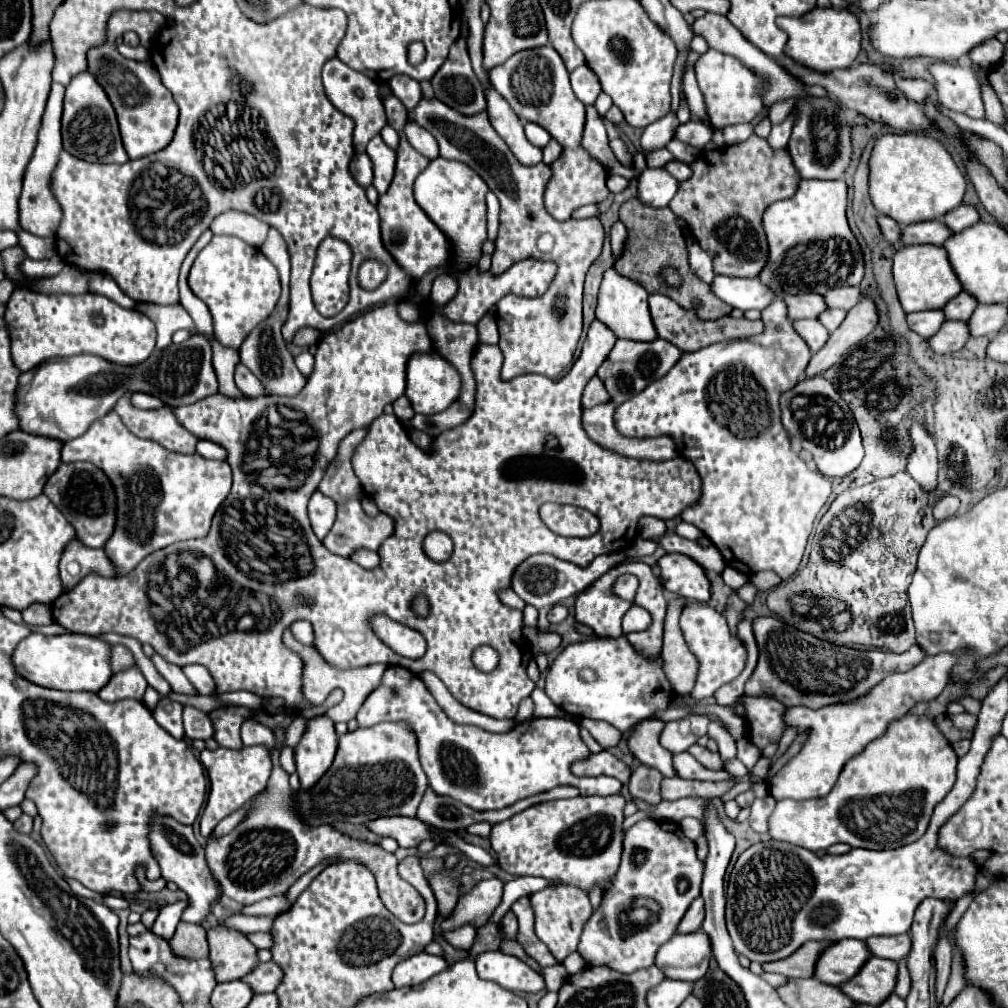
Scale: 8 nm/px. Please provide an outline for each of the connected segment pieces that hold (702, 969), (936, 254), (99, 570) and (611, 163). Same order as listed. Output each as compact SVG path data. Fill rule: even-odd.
M706 932L676 934L656 954L656 966L672 980L696 982L708 972L712 946Z
M922 244L922 246L904 246L894 254L894 282L896 292L902 302L902 308L910 312L918 310L936 310L946 306L950 298L954 298L958 292L962 292L962 284L958 276L954 274L948 254L942 246Z
M72 540L60 560L60 580L62 580L62 590L68 592L72 590L84 576L88 574L98 574L98 576L112 576L114 568L112 564L106 560L108 556L104 554L104 550L90 550L90 548L82 548L78 544L78 540Z
M594 105L586 107L586 128L584 128L584 140L582 146L590 152L596 154L598 162L602 162L608 170L612 170L614 174L620 174L628 180L637 179L641 172L636 168L624 168L616 156L612 154L610 146L608 146L608 136L606 136L606 126L602 116L596 112Z

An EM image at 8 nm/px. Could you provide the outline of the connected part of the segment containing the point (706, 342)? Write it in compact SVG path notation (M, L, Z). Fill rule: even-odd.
M652 294L650 296L650 314L654 320L654 326L658 330L658 336L676 344L680 350L684 352L694 352L698 348L716 344L716 342L724 342L724 340L736 340L736 338L750 338L756 336L764 330L762 320L746 320L746 318L732 318L732 316L724 316L718 320L700 320L694 312L690 310L682 310L674 300L662 296L662 294Z

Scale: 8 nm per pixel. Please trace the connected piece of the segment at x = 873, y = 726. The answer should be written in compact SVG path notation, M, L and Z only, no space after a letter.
M956 654L928 656L918 666L902 674L890 674L890 678L884 678L878 686L874 686L872 690L868 690L856 700L830 704L818 710L810 710L802 706L788 708L784 714L786 728L788 724L810 724L808 726L810 732L800 752L794 758L790 758L770 780L770 788L768 788L770 796L774 800L784 800L784 798L810 800L810 798L826 796L836 784L836 778L840 776L844 764L852 756L860 754L866 742L872 742L874 738L882 736L886 726L892 720L898 720L900 716L908 714L908 710L914 704L930 702L944 690L954 662L956 662Z

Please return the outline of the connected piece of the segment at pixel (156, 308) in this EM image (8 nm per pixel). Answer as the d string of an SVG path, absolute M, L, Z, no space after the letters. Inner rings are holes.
M138 303L136 309L138 312L146 314L156 324L156 330L158 330L156 348L169 346L171 336L176 332L176 328L186 328L192 336L198 334L192 318L188 316L188 312L180 304L164 306L152 303Z

